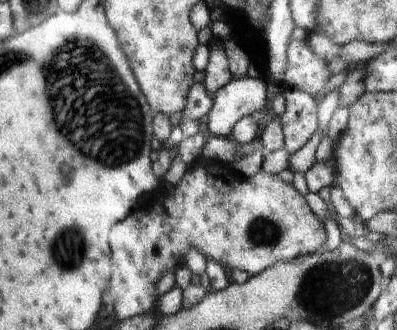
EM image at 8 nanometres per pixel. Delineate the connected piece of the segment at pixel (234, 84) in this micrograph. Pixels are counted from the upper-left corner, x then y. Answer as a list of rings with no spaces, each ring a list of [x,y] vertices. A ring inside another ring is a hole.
[[[249,76],[229,81],[213,98],[207,126],[216,137],[229,137],[241,117],[266,106],[268,90],[263,78]]]

